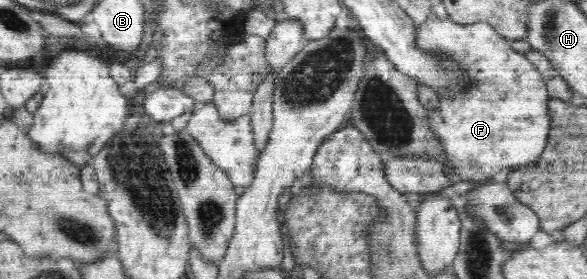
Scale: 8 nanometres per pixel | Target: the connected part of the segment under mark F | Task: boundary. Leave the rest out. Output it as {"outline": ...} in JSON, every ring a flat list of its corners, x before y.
{"outline":[[432,16,418,27,415,42,422,50,451,55,474,79,466,93,456,93,455,97,437,95,438,104,427,112,427,122,430,122,431,130,435,131,436,137,443,144,448,163,456,168,456,178,460,181,491,179,502,171,513,171,520,165,531,165,538,160,545,150,548,129,551,128,550,110,547,107,551,95,548,94,542,74,524,54,512,49,511,41,485,22,461,25,450,18]]}

